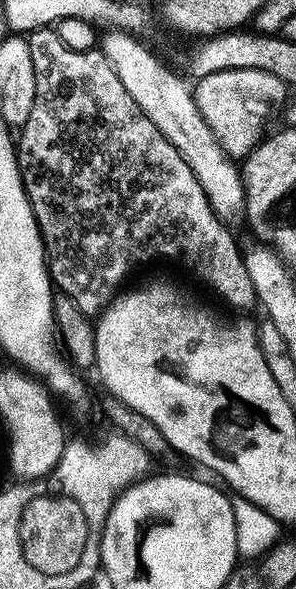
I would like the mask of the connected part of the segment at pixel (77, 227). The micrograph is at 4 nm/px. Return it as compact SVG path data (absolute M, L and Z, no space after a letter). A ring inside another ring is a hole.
M45 29L31 32L27 36L30 45L30 57L34 57L34 77L38 81L38 93L34 101L34 113L30 113L30 121L22 128L18 135L18 158L20 161L20 176L26 189L26 197L34 209L34 217L40 226L40 235L44 238L44 249L48 252L48 270L52 272L53 284L63 294L73 299L89 317L99 317L104 314L104 310L116 298L118 292L125 286L124 282L135 273L139 267L144 267L147 263L156 263L159 259L177 259L180 263L185 263L190 270L196 271L196 275L212 291L217 291L226 302L232 307L237 307L237 312L248 313L253 306L257 306L258 300L254 281L250 281L250 273L244 264L244 251L236 244L236 239L231 235L229 228L216 215L216 210L210 205L194 169L186 165L182 153L162 137L158 125L138 109L138 101L126 93L126 85L118 81L118 73L114 73L114 65L106 61L106 57L99 51L88 52L87 55L74 53L62 45L62 37L58 37L55 29Z

